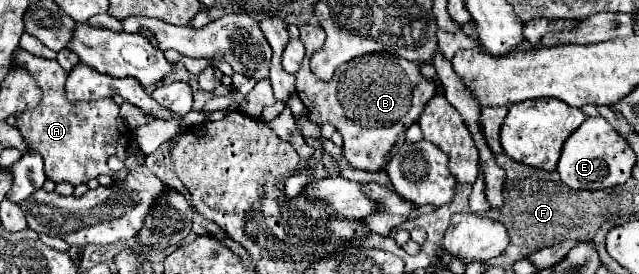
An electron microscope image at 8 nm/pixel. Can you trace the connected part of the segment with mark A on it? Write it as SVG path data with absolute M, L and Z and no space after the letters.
M18 50L18 64L26 66L26 70L34 76L34 80L42 88L40 104L34 110L18 114L16 118L18 118L18 130L28 148L40 152L44 158L44 174L56 184L70 182L72 186L86 184L88 180L98 178L100 174L124 180L128 174L126 168L116 174L112 174L112 170L108 168L110 156L118 156L120 160L124 160L124 152L130 142L130 130L122 122L114 100L104 98L96 102L70 104L64 92L64 82L68 74L60 68L56 60L38 58L34 54Z

